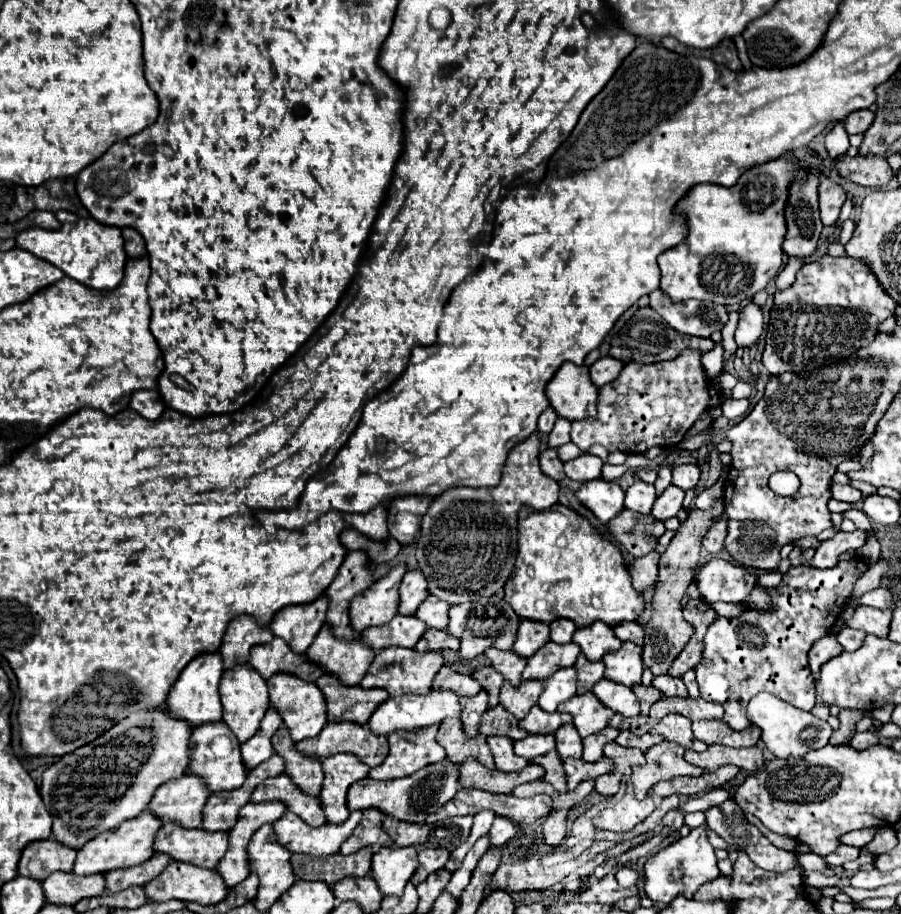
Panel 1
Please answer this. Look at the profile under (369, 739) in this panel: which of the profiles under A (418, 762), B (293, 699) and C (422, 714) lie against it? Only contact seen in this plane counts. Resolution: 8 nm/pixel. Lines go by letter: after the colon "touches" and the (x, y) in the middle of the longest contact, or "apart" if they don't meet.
A: touches (385, 756)
B: touches (313, 736)
C: touches (375, 733)

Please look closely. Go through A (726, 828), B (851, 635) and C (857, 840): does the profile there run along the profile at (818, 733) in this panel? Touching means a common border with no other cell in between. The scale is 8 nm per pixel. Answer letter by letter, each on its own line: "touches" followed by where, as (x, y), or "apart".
A: apart
B: apart
C: apart

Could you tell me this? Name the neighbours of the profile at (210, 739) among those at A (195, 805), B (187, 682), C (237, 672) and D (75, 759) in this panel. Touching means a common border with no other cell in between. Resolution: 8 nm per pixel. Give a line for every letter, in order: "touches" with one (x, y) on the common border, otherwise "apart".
A: touches (202, 778)
B: touches (207, 723)
C: touches (232, 732)
D: touches (189, 750)

